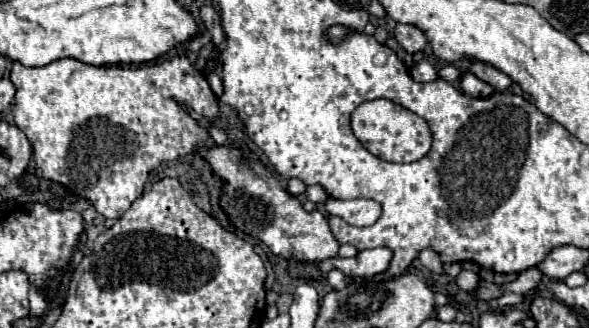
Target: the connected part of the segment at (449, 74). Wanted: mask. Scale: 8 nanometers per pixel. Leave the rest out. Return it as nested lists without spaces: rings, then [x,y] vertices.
[[[454,65],[442,67],[442,69],[438,71],[438,75],[440,75],[444,81],[448,81],[450,85],[458,85],[458,81],[460,81],[460,71],[458,71]]]

